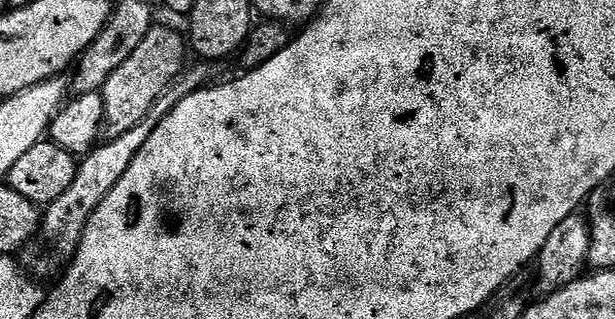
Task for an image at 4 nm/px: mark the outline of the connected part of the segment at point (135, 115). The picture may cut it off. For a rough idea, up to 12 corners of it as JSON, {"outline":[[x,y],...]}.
{"outline":[[153,26],[102,90],[104,141],[129,134],[185,71],[188,41]]}

